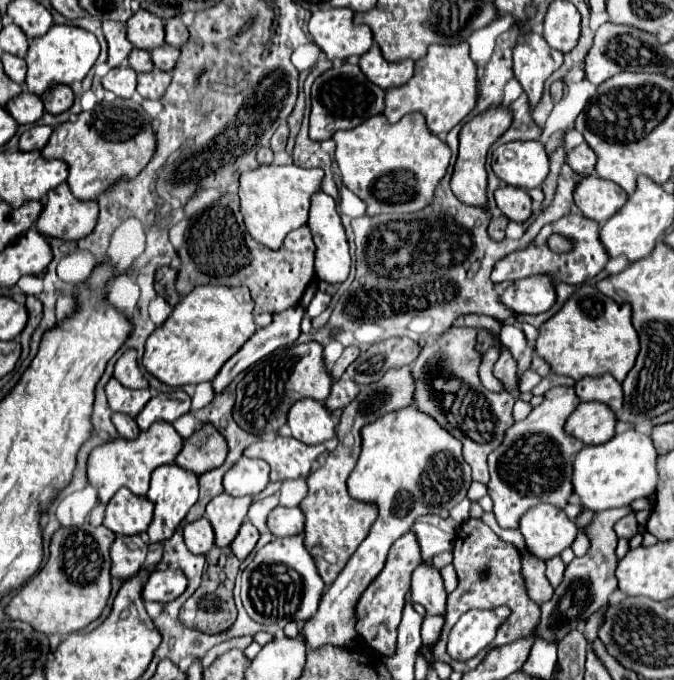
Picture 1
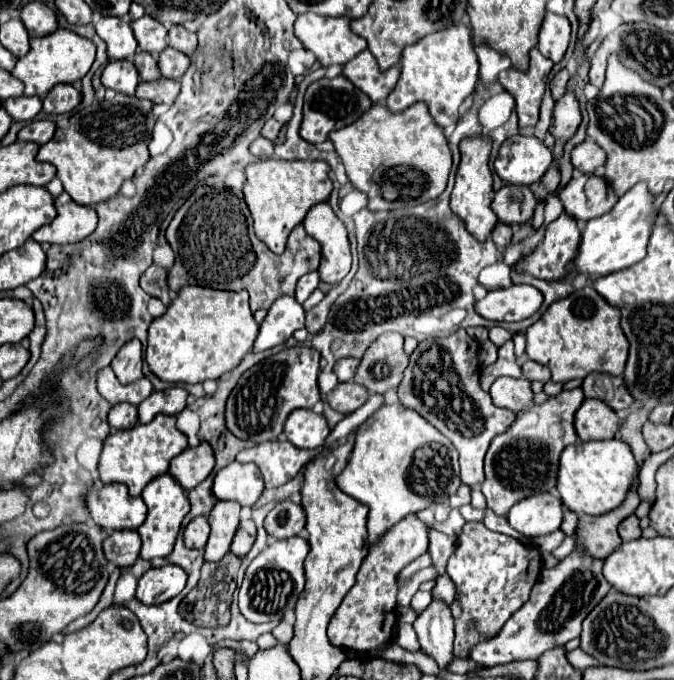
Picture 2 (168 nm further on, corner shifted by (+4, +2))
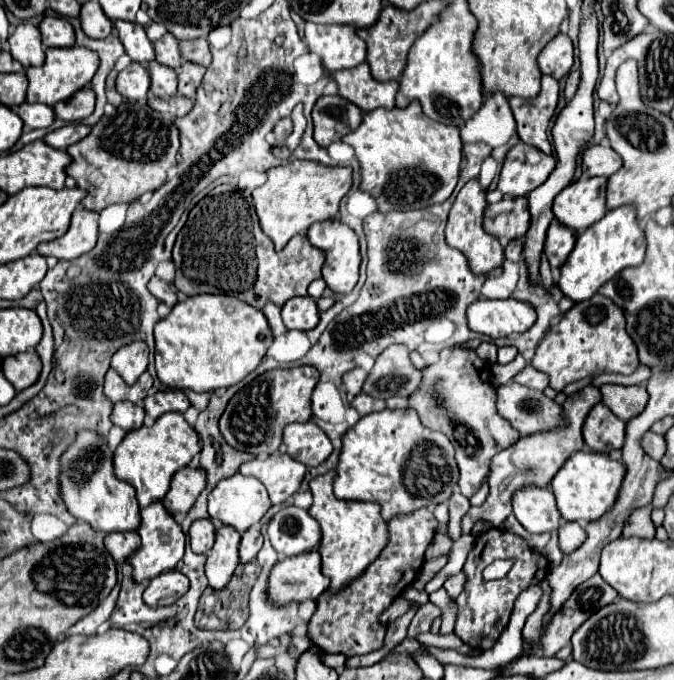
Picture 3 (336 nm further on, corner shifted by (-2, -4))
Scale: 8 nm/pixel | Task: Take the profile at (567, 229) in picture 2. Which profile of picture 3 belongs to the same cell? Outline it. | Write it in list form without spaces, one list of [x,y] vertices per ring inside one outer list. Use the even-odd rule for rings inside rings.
[[[553,220],[549,230],[547,230],[547,240],[545,240],[545,256],[551,264],[551,268],[561,268],[563,262],[567,260],[567,256],[571,254],[573,246],[575,246],[575,236],[577,232],[573,232],[567,226],[561,226],[561,222]]]

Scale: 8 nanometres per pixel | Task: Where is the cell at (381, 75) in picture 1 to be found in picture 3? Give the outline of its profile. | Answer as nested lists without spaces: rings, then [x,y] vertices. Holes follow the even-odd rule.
[[[363,62],[351,70],[339,70],[331,74],[337,82],[339,96],[353,102],[361,108],[361,112],[371,112],[375,108],[395,108],[395,94],[399,84],[391,82],[377,82],[369,72],[369,64]]]

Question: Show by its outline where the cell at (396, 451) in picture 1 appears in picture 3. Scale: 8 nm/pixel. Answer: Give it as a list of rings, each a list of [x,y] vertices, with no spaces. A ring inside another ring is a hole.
[[[413,408],[373,412],[363,416],[355,426],[343,434],[343,450],[339,454],[339,464],[335,468],[335,496],[339,500],[359,500],[377,502],[383,508],[383,518],[389,522],[397,514],[409,514],[423,506],[447,502],[453,494],[453,486],[459,480],[459,468],[455,462],[455,450],[451,440],[443,432],[433,432],[425,428]]]

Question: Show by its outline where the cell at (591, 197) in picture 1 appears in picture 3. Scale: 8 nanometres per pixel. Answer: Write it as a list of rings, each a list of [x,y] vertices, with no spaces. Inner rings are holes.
[[[579,178],[571,186],[563,188],[553,202],[553,214],[563,224],[575,232],[583,232],[585,228],[599,222],[605,208],[605,186],[607,178]]]

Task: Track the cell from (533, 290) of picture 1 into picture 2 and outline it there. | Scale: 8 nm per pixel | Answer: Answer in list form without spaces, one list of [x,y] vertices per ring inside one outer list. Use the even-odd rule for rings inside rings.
[[[511,284],[509,288],[489,290],[483,300],[477,302],[477,312],[487,320],[517,322],[533,316],[543,304],[543,294],[529,284]]]

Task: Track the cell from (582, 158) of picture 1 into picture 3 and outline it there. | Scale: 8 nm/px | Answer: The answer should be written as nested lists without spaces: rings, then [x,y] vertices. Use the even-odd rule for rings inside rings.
[[[587,146],[581,156],[581,166],[589,176],[611,176],[621,168],[621,158],[613,148]]]

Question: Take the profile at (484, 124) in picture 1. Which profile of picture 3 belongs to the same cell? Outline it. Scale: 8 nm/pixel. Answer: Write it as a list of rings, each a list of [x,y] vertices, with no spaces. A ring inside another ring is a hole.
[[[469,180],[457,194],[451,212],[449,212],[449,220],[447,220],[447,228],[445,228],[445,238],[447,244],[455,250],[459,250],[461,254],[465,254],[467,264],[471,266],[471,270],[475,274],[489,274],[493,270],[497,270],[503,264],[503,246],[499,244],[499,240],[495,240],[495,236],[487,234],[483,230],[483,212],[485,212],[485,190],[479,186],[479,180]]]

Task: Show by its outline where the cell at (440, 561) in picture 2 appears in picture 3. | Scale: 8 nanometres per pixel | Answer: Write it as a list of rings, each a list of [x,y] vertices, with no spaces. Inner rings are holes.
[[[451,576],[451,578],[447,578],[447,582],[445,582],[443,588],[447,590],[447,594],[449,594],[451,600],[457,600],[457,596],[465,588],[465,582],[467,582],[467,576]]]

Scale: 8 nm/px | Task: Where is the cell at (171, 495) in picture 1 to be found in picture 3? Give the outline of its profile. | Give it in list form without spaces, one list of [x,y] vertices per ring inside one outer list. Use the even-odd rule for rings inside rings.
[[[155,502],[147,508],[141,510],[141,524],[139,524],[139,536],[141,536],[141,546],[139,550],[135,550],[135,554],[131,554],[131,558],[127,558],[127,562],[131,564],[133,572],[131,578],[137,584],[149,582],[151,578],[155,578],[157,574],[169,572],[175,568],[175,564],[183,558],[183,550],[185,550],[185,534],[181,532],[179,524],[175,522],[175,518],[165,510],[163,502]]]

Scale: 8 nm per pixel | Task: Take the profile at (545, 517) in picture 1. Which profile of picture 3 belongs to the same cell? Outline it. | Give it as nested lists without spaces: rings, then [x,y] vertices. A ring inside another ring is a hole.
[[[525,486],[511,498],[513,514],[533,534],[553,532],[559,528],[559,510],[555,510],[555,496],[549,488]]]

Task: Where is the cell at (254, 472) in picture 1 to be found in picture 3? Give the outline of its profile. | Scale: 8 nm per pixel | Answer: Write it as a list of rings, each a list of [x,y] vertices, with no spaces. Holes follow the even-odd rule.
[[[235,474],[231,478],[221,480],[211,490],[211,494],[209,494],[209,508],[207,510],[209,510],[209,516],[213,520],[219,520],[225,526],[233,526],[239,534],[243,534],[247,528],[257,524],[265,516],[265,512],[269,508],[271,508],[271,502],[269,502],[265,486],[259,480],[255,480],[255,478]]]

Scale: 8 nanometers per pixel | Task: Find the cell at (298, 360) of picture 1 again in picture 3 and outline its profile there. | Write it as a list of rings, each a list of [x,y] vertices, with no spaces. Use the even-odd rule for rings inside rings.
[[[295,366],[289,370],[271,370],[257,376],[243,386],[227,404],[219,430],[229,446],[249,454],[273,454],[281,444],[281,434],[287,424],[309,422],[311,418],[311,390],[319,380],[313,366]]]

